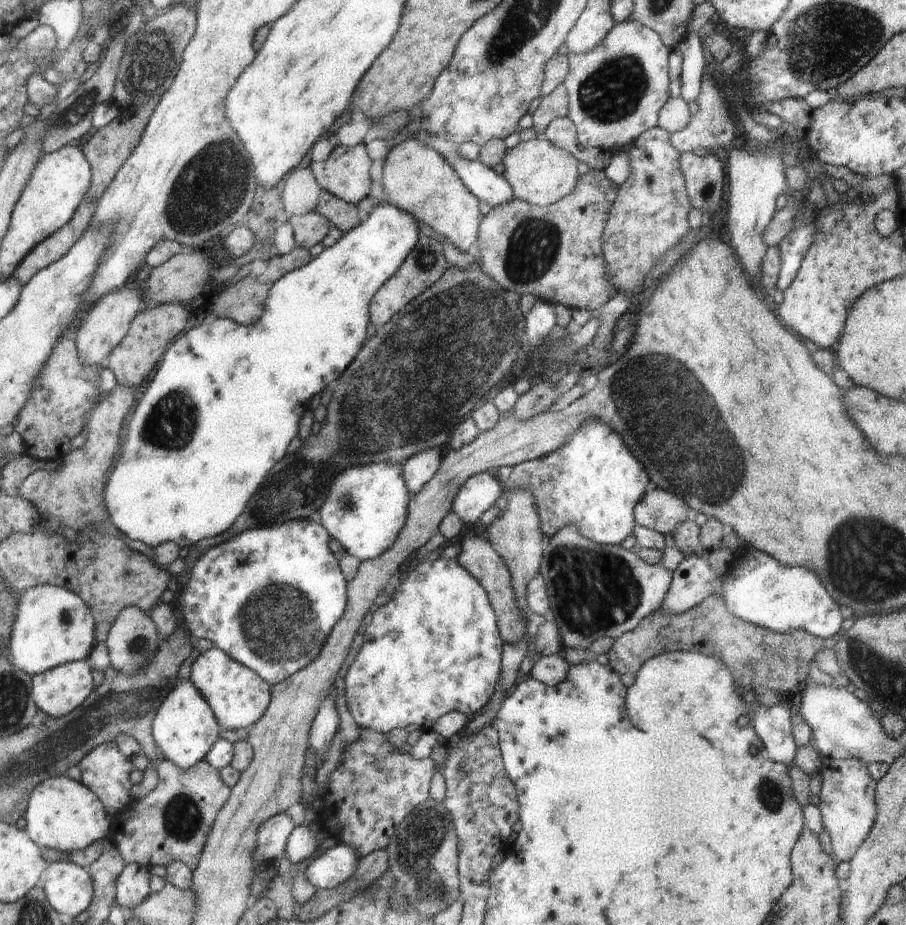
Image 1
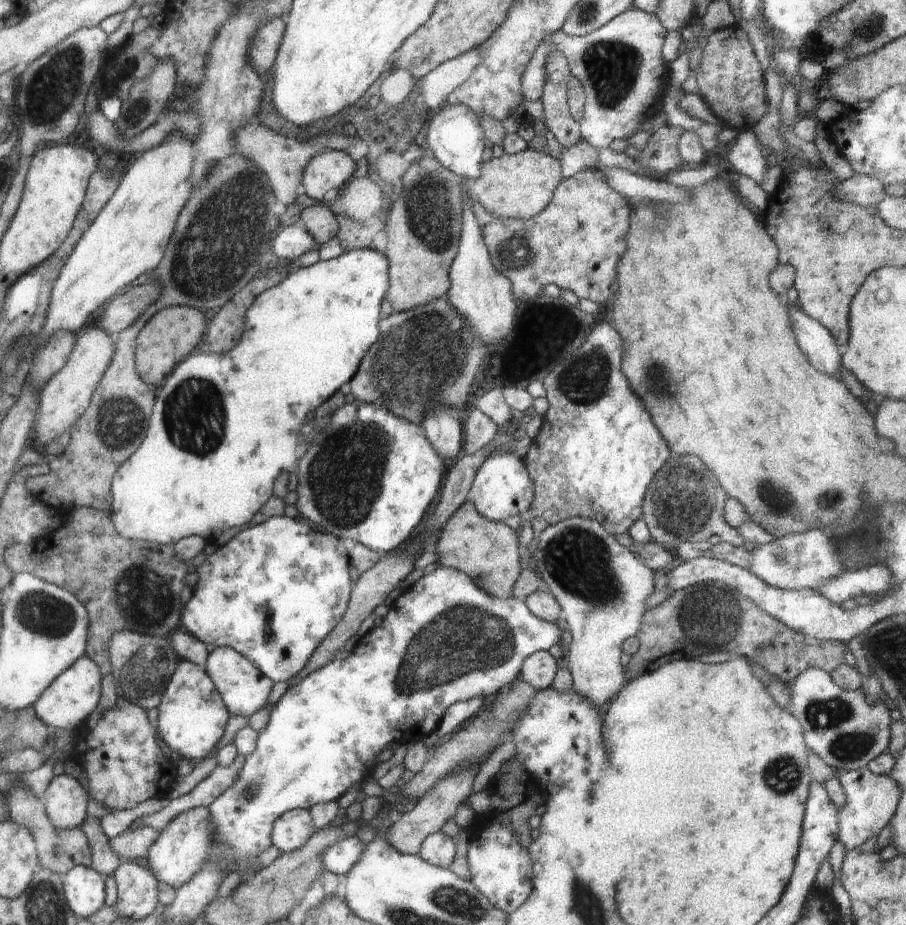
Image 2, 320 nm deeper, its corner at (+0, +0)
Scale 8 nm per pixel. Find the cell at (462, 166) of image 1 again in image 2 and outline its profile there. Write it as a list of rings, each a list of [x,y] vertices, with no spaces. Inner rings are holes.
[[[446,104],[434,117],[428,133],[426,144],[430,152],[438,162],[452,171],[456,176],[464,179],[475,179],[480,174],[480,167],[483,163],[485,146],[488,144],[481,127],[481,120],[469,106],[465,104]]]

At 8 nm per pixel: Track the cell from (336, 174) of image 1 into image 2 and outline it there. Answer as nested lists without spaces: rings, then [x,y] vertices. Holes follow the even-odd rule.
[[[328,150],[313,156],[305,166],[301,191],[304,194],[322,200],[326,192],[340,190],[353,178],[356,162],[346,151]]]

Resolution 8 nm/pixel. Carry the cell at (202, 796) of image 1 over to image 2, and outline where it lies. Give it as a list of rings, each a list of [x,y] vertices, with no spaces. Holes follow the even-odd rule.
[[[152,827],[136,828],[124,831],[118,837],[111,839],[112,850],[123,862],[133,858],[144,858],[148,848],[159,837],[159,832]]]

